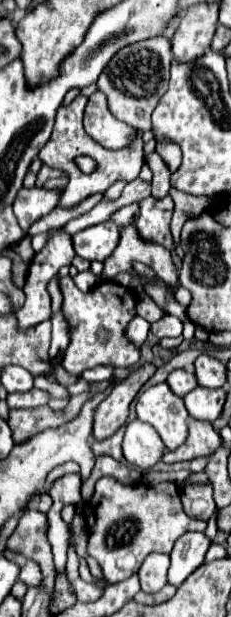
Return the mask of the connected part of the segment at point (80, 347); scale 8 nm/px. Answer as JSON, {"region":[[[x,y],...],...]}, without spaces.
{"region":[[[61,277],[61,291],[63,291],[63,311],[71,325],[71,343],[61,365],[71,375],[81,375],[83,369],[93,369],[97,365],[111,365],[111,367],[133,367],[139,361],[137,347],[125,337],[127,323],[137,315],[135,305],[137,297],[135,291],[123,287],[115,281],[99,283],[99,289],[83,293],[71,277]]]}

